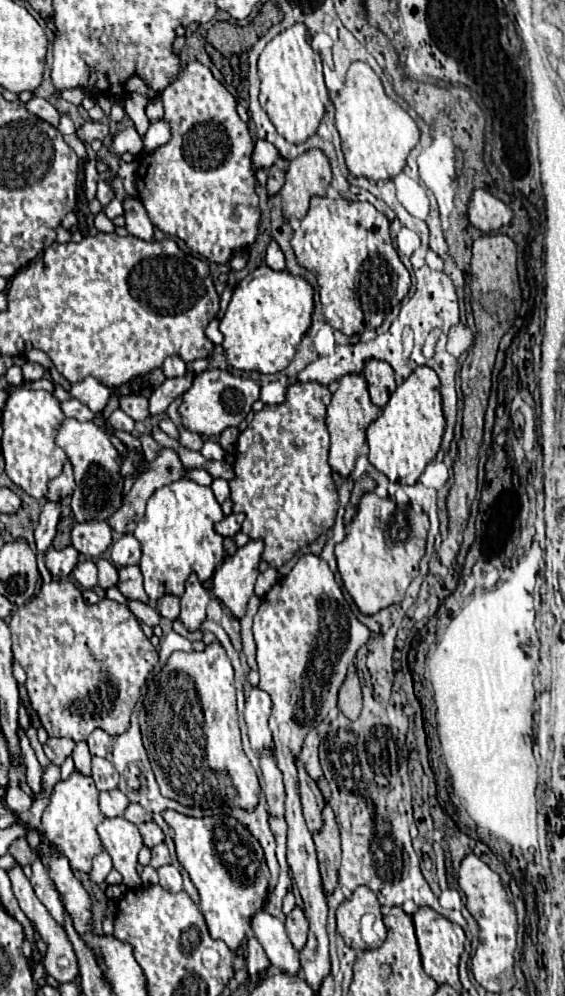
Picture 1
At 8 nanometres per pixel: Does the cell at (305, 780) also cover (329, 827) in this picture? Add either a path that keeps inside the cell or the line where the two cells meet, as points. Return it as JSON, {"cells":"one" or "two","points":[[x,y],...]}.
{"cells":"two","points":[[312,833],[317,832],[321,828],[321,823],[323,823],[321,815],[325,806],[324,797],[316,781]]}

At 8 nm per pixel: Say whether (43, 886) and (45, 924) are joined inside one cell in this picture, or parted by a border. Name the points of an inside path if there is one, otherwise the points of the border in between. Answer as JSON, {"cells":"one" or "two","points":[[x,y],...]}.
{"cells":"two","points":[[29,879],[40,902],[46,906],[54,920],[63,925]]}

